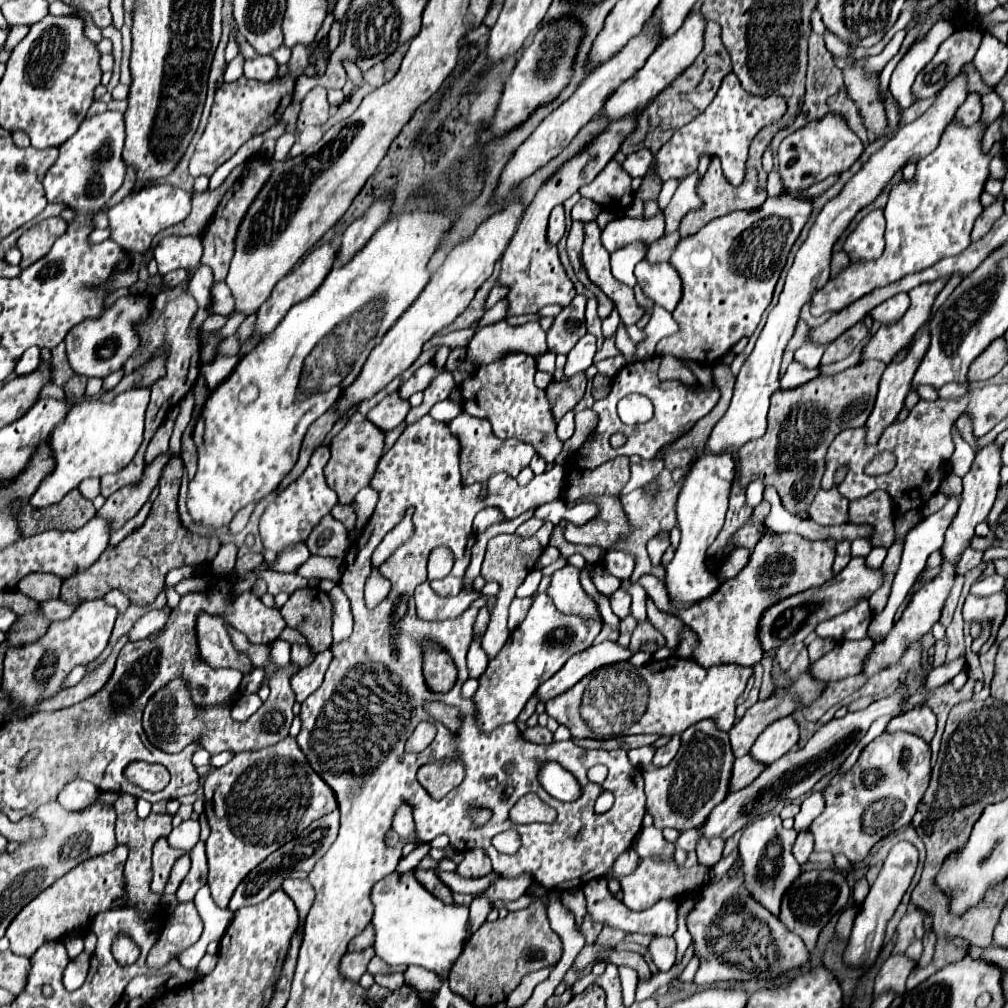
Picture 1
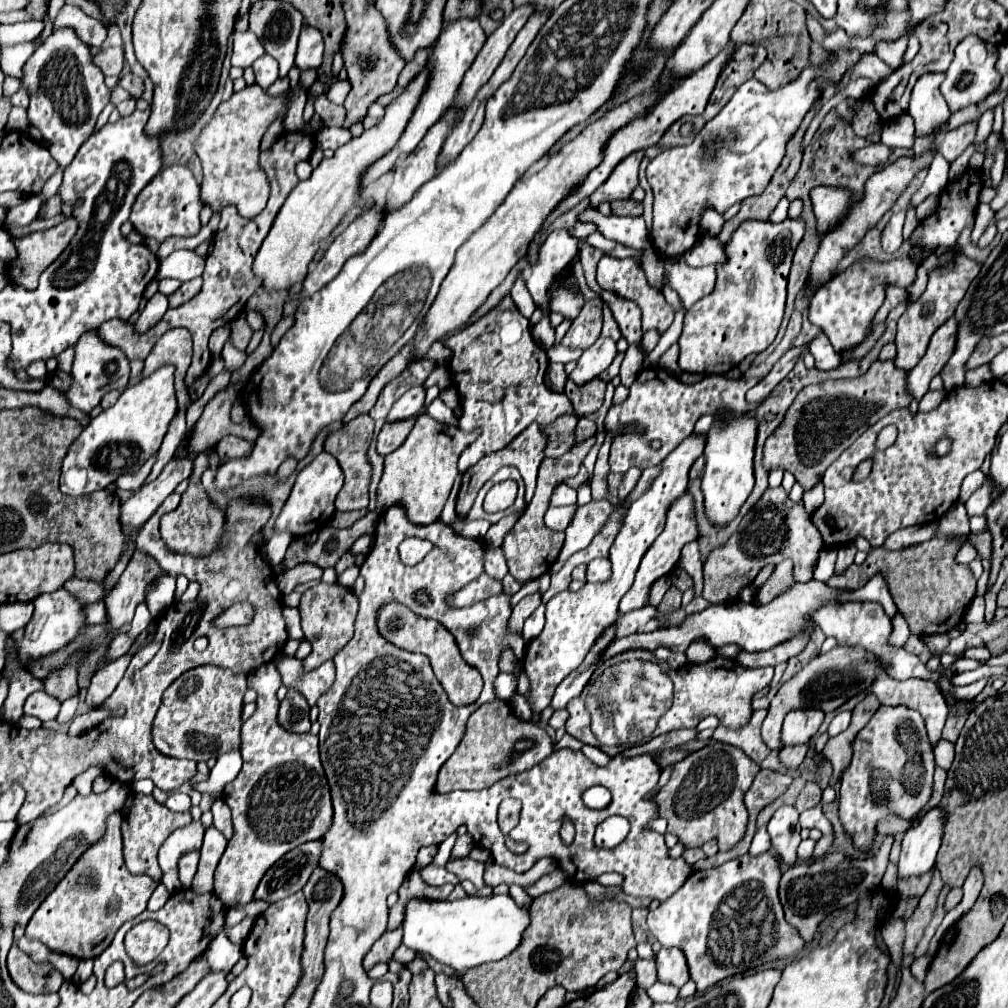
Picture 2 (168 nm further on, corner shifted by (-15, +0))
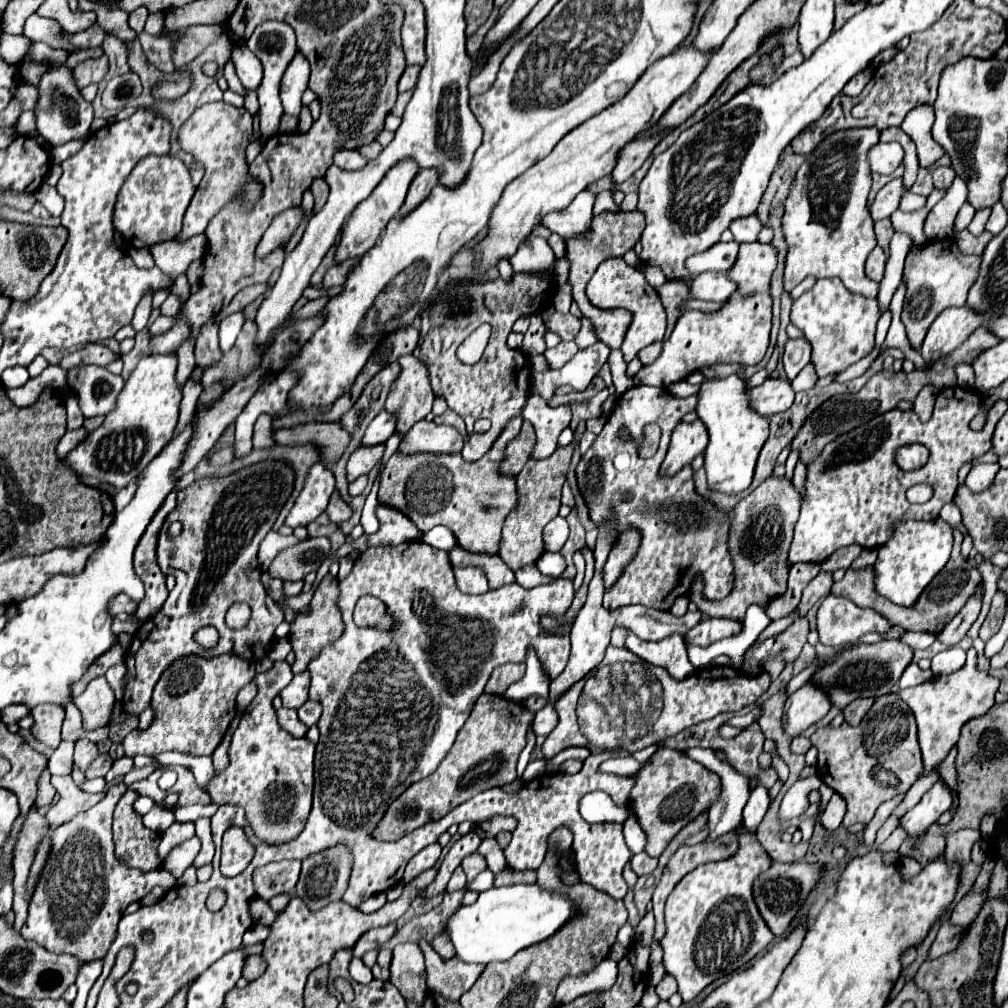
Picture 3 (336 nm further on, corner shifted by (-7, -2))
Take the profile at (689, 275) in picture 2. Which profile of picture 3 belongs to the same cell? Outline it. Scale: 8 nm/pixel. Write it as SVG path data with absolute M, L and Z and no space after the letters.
M703 272L693 280L689 296L697 300L721 302L727 300L735 292L735 288L737 284L729 280L727 272Z

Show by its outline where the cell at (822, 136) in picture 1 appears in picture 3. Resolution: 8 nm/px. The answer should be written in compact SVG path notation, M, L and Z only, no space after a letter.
M879 142L869 150L867 158L875 174L893 174L895 168L903 162L903 148L899 142Z

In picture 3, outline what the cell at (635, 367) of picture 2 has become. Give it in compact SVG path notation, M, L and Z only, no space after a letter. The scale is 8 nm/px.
M622 257L609 258L603 264L599 264L597 272L593 274L593 278L589 280L589 284L585 288L585 294L591 300L591 304L601 310L625 308L633 314L631 328L627 328L627 336L623 338L623 344L621 344L621 352L627 362L631 362L641 348L645 348L657 340L663 340L665 328L667 328L667 316L665 316L665 308L657 296L657 290L647 284L645 276L641 274L639 268L627 266Z

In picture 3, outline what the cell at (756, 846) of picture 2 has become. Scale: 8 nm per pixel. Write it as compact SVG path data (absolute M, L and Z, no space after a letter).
M757 786L751 796L749 796L749 802L743 810L743 822L747 822L747 828L751 832L757 830L759 822L763 820L765 812L769 808L769 794L767 794L767 788L765 786Z

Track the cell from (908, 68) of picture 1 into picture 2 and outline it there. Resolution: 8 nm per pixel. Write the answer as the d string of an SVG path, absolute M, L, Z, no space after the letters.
M945 72L923 74L923 78L917 80L911 92L909 114L915 120L917 134L935 134L937 126L943 124L951 114L943 94L939 92L943 78L945 78Z

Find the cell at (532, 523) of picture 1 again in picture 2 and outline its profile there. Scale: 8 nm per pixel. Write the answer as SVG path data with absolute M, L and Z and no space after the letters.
M563 506L563 508L549 508L545 514L545 524L551 530L565 530L575 514L575 506Z

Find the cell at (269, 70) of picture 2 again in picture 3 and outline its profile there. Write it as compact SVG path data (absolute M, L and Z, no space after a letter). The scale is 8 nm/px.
M235 44L231 60L235 64L235 72L241 84L247 90L255 90L259 86L259 80L263 78L263 66L259 64L259 58L255 58L245 44Z

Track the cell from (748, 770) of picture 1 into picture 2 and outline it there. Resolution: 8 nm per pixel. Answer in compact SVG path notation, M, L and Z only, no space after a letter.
M803 744L803 746L785 746L785 748L779 750L779 762L787 770L797 770L799 764L803 762L803 758L807 756L807 748L809 748L809 744Z

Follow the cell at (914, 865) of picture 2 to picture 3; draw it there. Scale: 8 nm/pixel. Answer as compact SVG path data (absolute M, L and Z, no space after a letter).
M939 778L933 784L933 788L929 788L925 792L921 802L903 816L901 826L909 832L909 836L917 836L917 834L925 832L925 828L935 824L937 818L951 808L951 802L953 802L953 798L951 798L951 790L949 790L947 782L943 778Z

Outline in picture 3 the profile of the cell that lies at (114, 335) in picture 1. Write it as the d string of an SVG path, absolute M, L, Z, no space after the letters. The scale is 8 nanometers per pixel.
M85 366L69 370L69 386L79 394L79 406L85 418L105 416L115 408L117 396L125 380L101 366Z

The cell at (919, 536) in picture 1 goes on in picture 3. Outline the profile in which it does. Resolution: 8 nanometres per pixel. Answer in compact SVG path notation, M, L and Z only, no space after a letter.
M975 462L965 484L971 492L983 492L995 478L999 470L999 464L981 464L981 462Z

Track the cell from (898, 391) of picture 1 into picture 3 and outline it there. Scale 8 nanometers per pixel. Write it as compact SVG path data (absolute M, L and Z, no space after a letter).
M959 306L959 308L947 308L943 310L935 322L931 324L921 356L925 362L933 362L937 358L943 358L951 354L975 328L983 324L983 316L975 316L971 308Z

